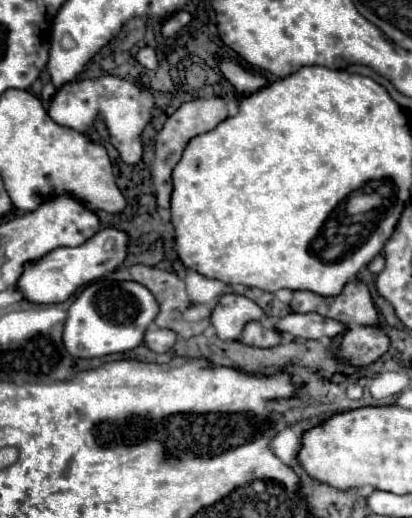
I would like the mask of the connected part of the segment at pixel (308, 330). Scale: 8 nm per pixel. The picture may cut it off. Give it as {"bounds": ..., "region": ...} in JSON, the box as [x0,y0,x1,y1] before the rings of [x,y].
{"bounds":[274,314,344,340],"region":[[[288,314],[280,318],[274,326],[280,334],[292,334],[304,340],[320,340],[320,338],[334,338],[338,336],[344,326],[336,320],[324,318],[320,314]]]}

